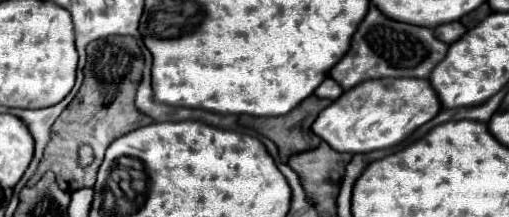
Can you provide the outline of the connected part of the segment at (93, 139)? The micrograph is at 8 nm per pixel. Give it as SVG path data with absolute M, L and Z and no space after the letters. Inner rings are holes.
M110 35L106 39L90 43L86 51L88 51L88 61L84 67L84 83L78 95L72 99L72 103L54 123L52 139L44 151L44 159L34 177L28 181L28 185L38 183L38 179L46 171L54 171L60 189L66 193L78 191L82 187L94 187L96 171L104 159L104 151L108 149L108 145L114 139L148 123L146 117L134 105L134 95L140 85L144 69L144 55L138 45L138 39ZM80 145L90 145L94 151L94 161L86 167L78 163Z

